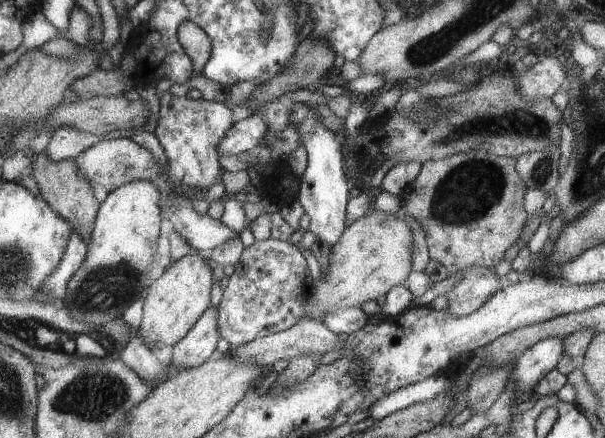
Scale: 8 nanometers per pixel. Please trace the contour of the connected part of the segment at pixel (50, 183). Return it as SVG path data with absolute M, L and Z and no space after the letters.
M30 151L27 153L31 162L29 173L35 180L41 197L60 217L70 222L72 231L78 233L88 243L93 229L93 221L97 215L97 209L100 207L100 203L94 198L89 181L79 176L77 165L73 160L63 159L55 162L44 152L36 155Z

